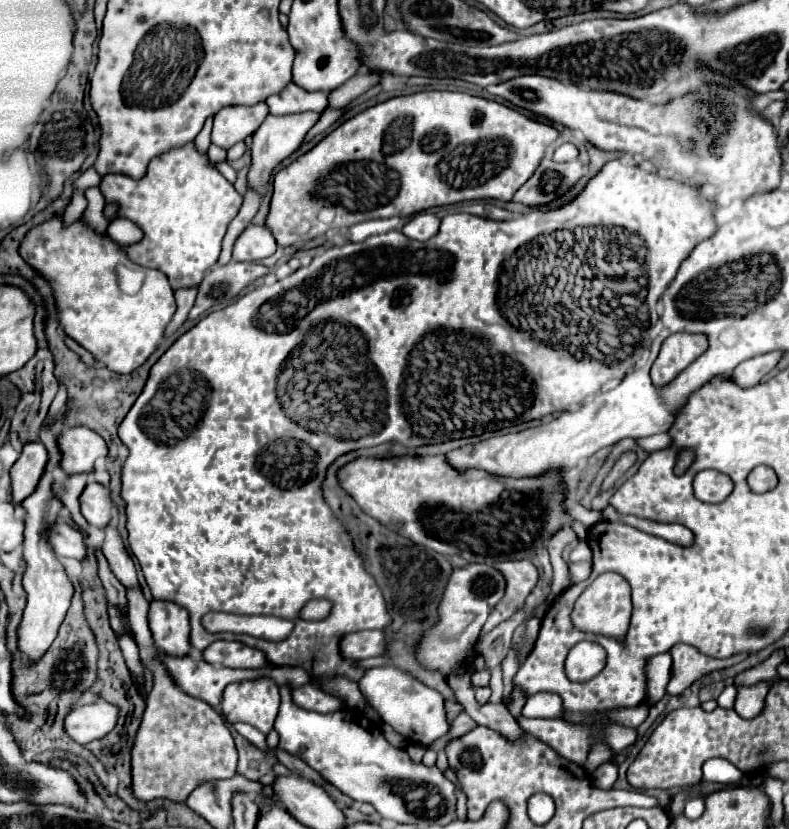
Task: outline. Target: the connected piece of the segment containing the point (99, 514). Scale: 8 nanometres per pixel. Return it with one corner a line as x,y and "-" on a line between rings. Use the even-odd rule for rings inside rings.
89,482
81,494
81,514
95,528
105,528
111,520
113,502
109,490
97,482

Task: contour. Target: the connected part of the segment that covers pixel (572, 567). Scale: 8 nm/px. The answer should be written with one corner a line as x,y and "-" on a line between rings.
569,562
569,578
571,582
581,582
587,580
587,576
591,574
591,562

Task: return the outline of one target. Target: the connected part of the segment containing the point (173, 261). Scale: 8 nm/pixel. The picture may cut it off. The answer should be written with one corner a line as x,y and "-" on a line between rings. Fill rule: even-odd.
193,144
151,160
141,180
123,174
107,174
99,188
107,202
119,204
119,216
133,220
145,232
141,242
125,248
127,256
139,266
167,274
173,290
199,284
205,272
215,266
227,224
237,216
243,202
243,196
233,184
227,182

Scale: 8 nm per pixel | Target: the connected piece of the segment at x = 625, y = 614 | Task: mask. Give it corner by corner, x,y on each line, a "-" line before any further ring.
608,573
597,576
597,580
591,582
591,586
577,599
571,614
572,622
576,628
585,632
611,636
611,638
621,638
627,632
629,618
631,618
629,584
619,574
609,574
608,580

